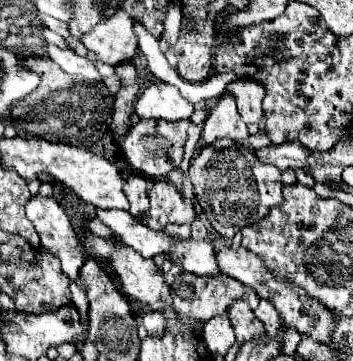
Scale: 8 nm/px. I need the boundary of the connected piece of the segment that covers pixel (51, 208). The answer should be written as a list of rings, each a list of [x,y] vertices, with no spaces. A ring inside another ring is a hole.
[[[40,194],[32,196],[30,202],[26,204],[26,214],[28,214],[28,220],[34,224],[40,240],[42,240],[42,248],[56,254],[62,262],[62,272],[70,278],[70,280],[76,280],[76,284],[80,286],[80,290],[86,290],[84,284],[80,282],[80,268],[84,266],[84,262],[88,260],[86,252],[82,250],[82,244],[72,228],[72,222],[70,218],[66,216],[66,212],[60,208],[60,204],[54,200],[54,198],[44,198]]]

